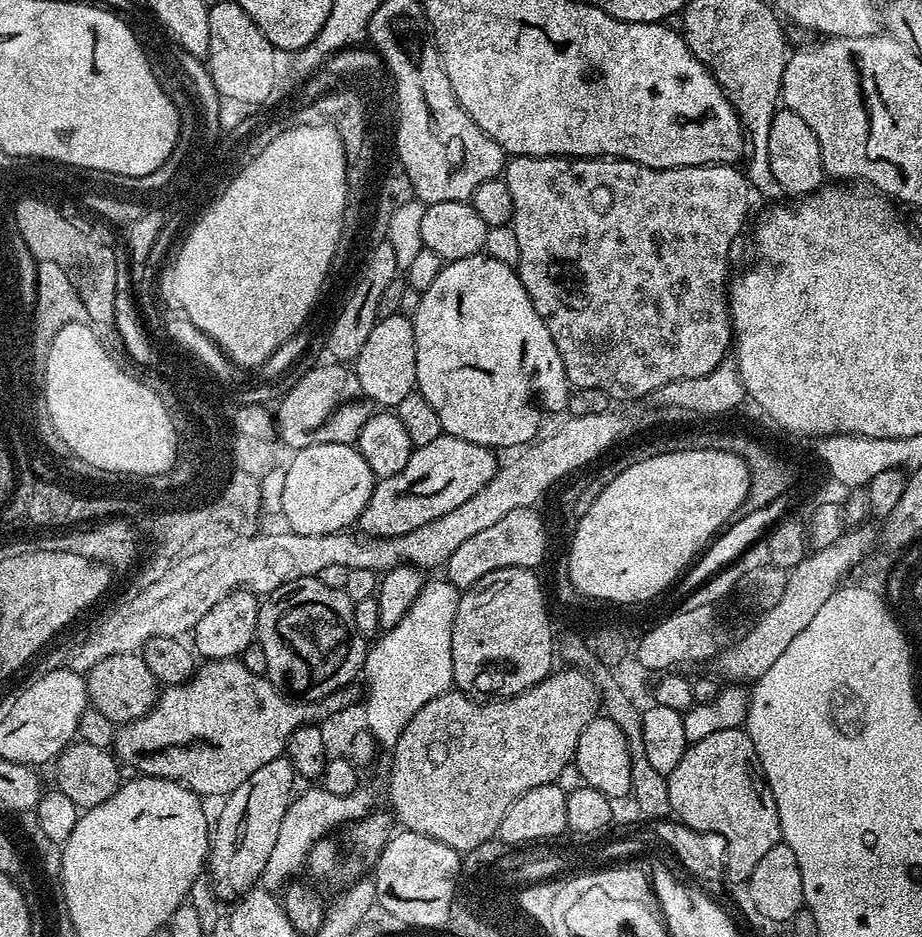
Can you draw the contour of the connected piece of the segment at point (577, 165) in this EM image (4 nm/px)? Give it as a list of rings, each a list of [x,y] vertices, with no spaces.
[[[513,156],[505,163],[502,178],[514,202],[511,226],[518,238],[518,262],[515,267],[538,318],[550,330],[554,346],[562,358],[566,378],[573,389],[602,390],[613,401],[651,397],[658,386],[682,378],[702,378],[718,367],[734,344],[732,315],[728,312],[728,251],[748,216],[749,182],[739,167],[730,164],[703,164],[685,168],[651,168],[616,156]]]

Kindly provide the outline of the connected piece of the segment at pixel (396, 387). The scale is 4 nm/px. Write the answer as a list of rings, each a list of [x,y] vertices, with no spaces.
[[[402,315],[381,316],[376,321],[370,338],[354,361],[354,371],[360,391],[376,406],[395,406],[416,388],[416,339],[411,319]]]

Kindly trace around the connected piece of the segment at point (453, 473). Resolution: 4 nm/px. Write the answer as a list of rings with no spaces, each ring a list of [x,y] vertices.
[[[447,434],[434,438],[427,446],[413,448],[410,462],[398,474],[377,479],[376,489],[359,514],[359,531],[368,538],[407,534],[457,510],[494,478],[498,469],[496,456],[493,449],[478,446],[478,442]]]

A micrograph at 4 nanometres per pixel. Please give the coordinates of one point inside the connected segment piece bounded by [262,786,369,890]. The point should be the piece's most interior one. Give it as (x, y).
(312, 816)

